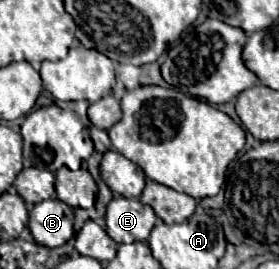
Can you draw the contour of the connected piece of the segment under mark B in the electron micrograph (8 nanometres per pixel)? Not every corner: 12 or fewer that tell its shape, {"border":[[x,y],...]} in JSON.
{"border":[[43,200],[29,212],[37,244],[63,246],[73,238],[73,209]]}

